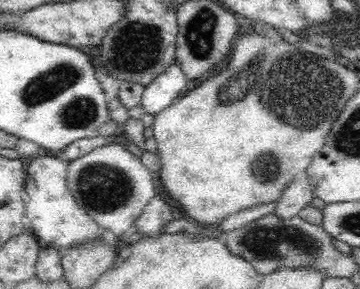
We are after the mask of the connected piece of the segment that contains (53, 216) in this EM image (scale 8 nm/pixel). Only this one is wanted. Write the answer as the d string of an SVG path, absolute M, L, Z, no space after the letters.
M55 154L55 156L40 156L33 159L27 168L24 179L26 216L31 221L31 227L42 246L54 245L66 248L85 237L92 237L102 230L85 213L84 208L76 202L72 192L67 187L66 168L68 161Z

